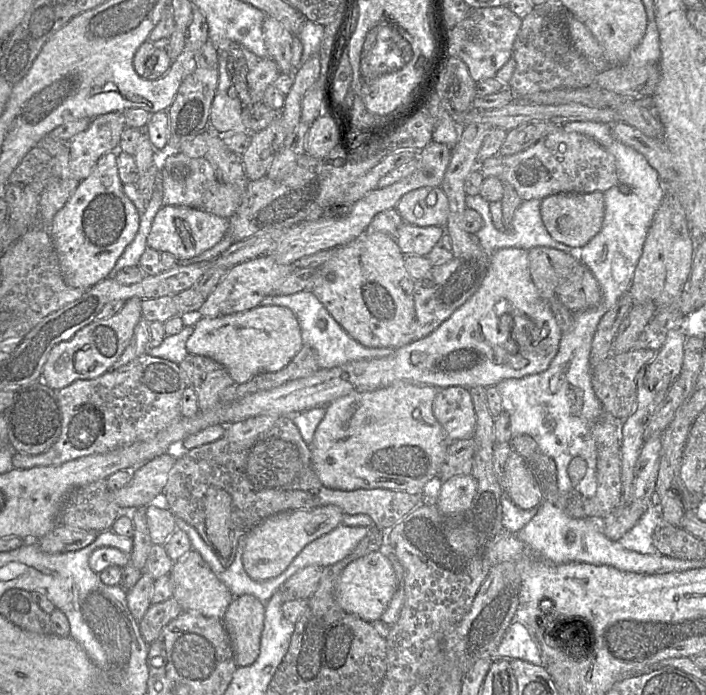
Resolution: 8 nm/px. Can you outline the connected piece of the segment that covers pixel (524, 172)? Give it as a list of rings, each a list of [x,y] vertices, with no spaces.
[[[558,127],[554,131],[548,133],[543,138],[541,138],[537,143],[530,146],[526,150],[523,150],[519,153],[513,154],[513,155],[495,155],[489,158],[486,158],[482,162],[478,162],[477,157],[477,163],[474,166],[474,169],[477,169],[481,172],[484,178],[494,176],[498,178],[502,182],[508,182],[511,184],[520,198],[524,200],[531,200],[531,199],[544,199],[545,197],[548,197],[550,195],[554,195],[557,193],[591,193],[591,192],[605,192],[606,190],[610,189],[611,187],[618,185],[618,179],[617,179],[617,173],[616,173],[616,164],[615,164],[615,158],[614,156],[608,152],[605,148],[603,148],[599,143],[597,143],[595,140],[593,140],[590,137],[587,137],[583,134],[576,133],[576,132],[565,132],[562,127]]]

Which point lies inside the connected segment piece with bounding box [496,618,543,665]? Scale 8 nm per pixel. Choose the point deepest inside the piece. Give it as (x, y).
(517, 643)

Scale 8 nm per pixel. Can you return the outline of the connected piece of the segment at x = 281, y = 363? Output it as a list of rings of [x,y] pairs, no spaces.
[[[257,306],[230,315],[203,317],[193,329],[186,342],[189,354],[205,356],[220,363],[237,383],[247,382],[260,373],[280,371],[304,345],[297,317],[283,306]]]

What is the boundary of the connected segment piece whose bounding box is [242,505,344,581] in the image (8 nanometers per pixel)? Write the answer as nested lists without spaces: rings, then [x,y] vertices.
[[[329,505],[310,510],[282,512],[264,519],[244,535],[242,562],[246,573],[256,581],[279,576],[309,543],[338,527],[343,515],[340,508]]]

